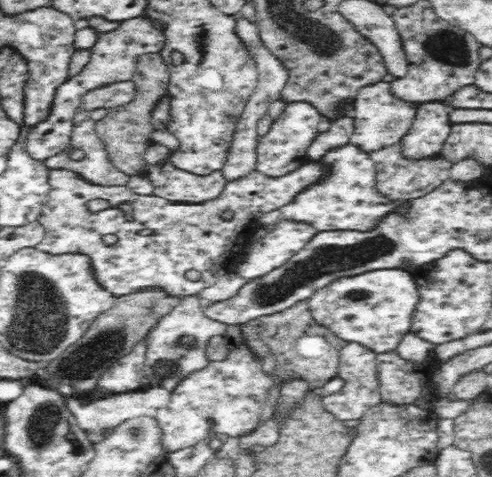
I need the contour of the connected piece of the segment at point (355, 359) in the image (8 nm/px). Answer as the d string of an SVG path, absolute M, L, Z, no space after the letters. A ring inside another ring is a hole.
M348 343L339 352L338 373L336 378L344 380L339 392L322 398L325 412L336 416L340 421L359 420L366 415L370 408L381 402L379 387L379 372L376 364L376 353L356 343Z

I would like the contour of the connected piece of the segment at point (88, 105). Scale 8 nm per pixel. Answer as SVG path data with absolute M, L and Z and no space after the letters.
M126 81L90 91L82 97L79 108L85 111L108 110L124 103L130 103L136 96L136 90L132 86L131 82Z

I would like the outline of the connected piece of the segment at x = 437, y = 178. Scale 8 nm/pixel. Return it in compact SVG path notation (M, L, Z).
M403 142L393 144L377 153L370 153L369 156L376 165L376 190L384 196L388 202L404 204L438 188L446 178L450 176L450 168L453 163L446 157L438 158L435 156L426 158L408 158L403 151Z

